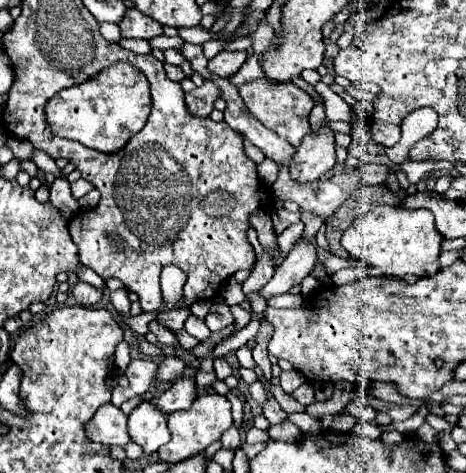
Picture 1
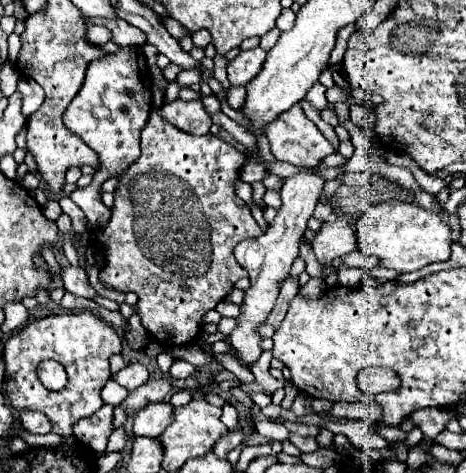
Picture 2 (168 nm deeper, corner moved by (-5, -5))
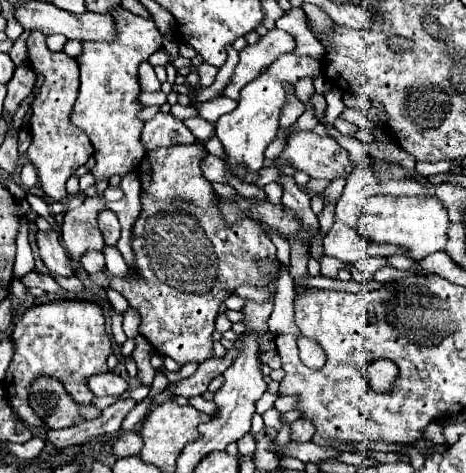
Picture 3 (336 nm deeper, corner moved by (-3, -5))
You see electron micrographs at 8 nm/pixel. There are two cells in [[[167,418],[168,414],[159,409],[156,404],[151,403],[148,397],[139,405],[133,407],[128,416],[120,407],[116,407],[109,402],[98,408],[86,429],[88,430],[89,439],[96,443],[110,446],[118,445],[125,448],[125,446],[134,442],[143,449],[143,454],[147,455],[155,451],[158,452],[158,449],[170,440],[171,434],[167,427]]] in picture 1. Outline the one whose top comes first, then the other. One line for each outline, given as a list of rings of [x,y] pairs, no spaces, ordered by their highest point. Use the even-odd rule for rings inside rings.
[[[148,397],[129,411],[128,435],[132,442],[143,449],[143,454],[158,452],[162,445],[168,443],[171,434],[167,427],[167,418],[168,414],[151,403]]]
[[[111,402],[98,408],[86,429],[89,439],[96,443],[125,448],[132,442],[127,430],[127,415]]]

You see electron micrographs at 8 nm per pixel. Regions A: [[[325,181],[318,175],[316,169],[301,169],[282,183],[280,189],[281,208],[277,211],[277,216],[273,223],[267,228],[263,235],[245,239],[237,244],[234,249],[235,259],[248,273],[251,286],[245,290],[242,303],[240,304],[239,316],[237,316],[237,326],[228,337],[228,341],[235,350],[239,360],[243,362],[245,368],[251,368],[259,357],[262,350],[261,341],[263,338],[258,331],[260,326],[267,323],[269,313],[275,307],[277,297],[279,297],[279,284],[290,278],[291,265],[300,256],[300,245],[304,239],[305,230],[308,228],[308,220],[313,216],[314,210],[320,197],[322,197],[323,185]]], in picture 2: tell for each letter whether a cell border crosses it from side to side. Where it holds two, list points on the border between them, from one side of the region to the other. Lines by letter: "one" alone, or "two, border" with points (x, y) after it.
A: one

